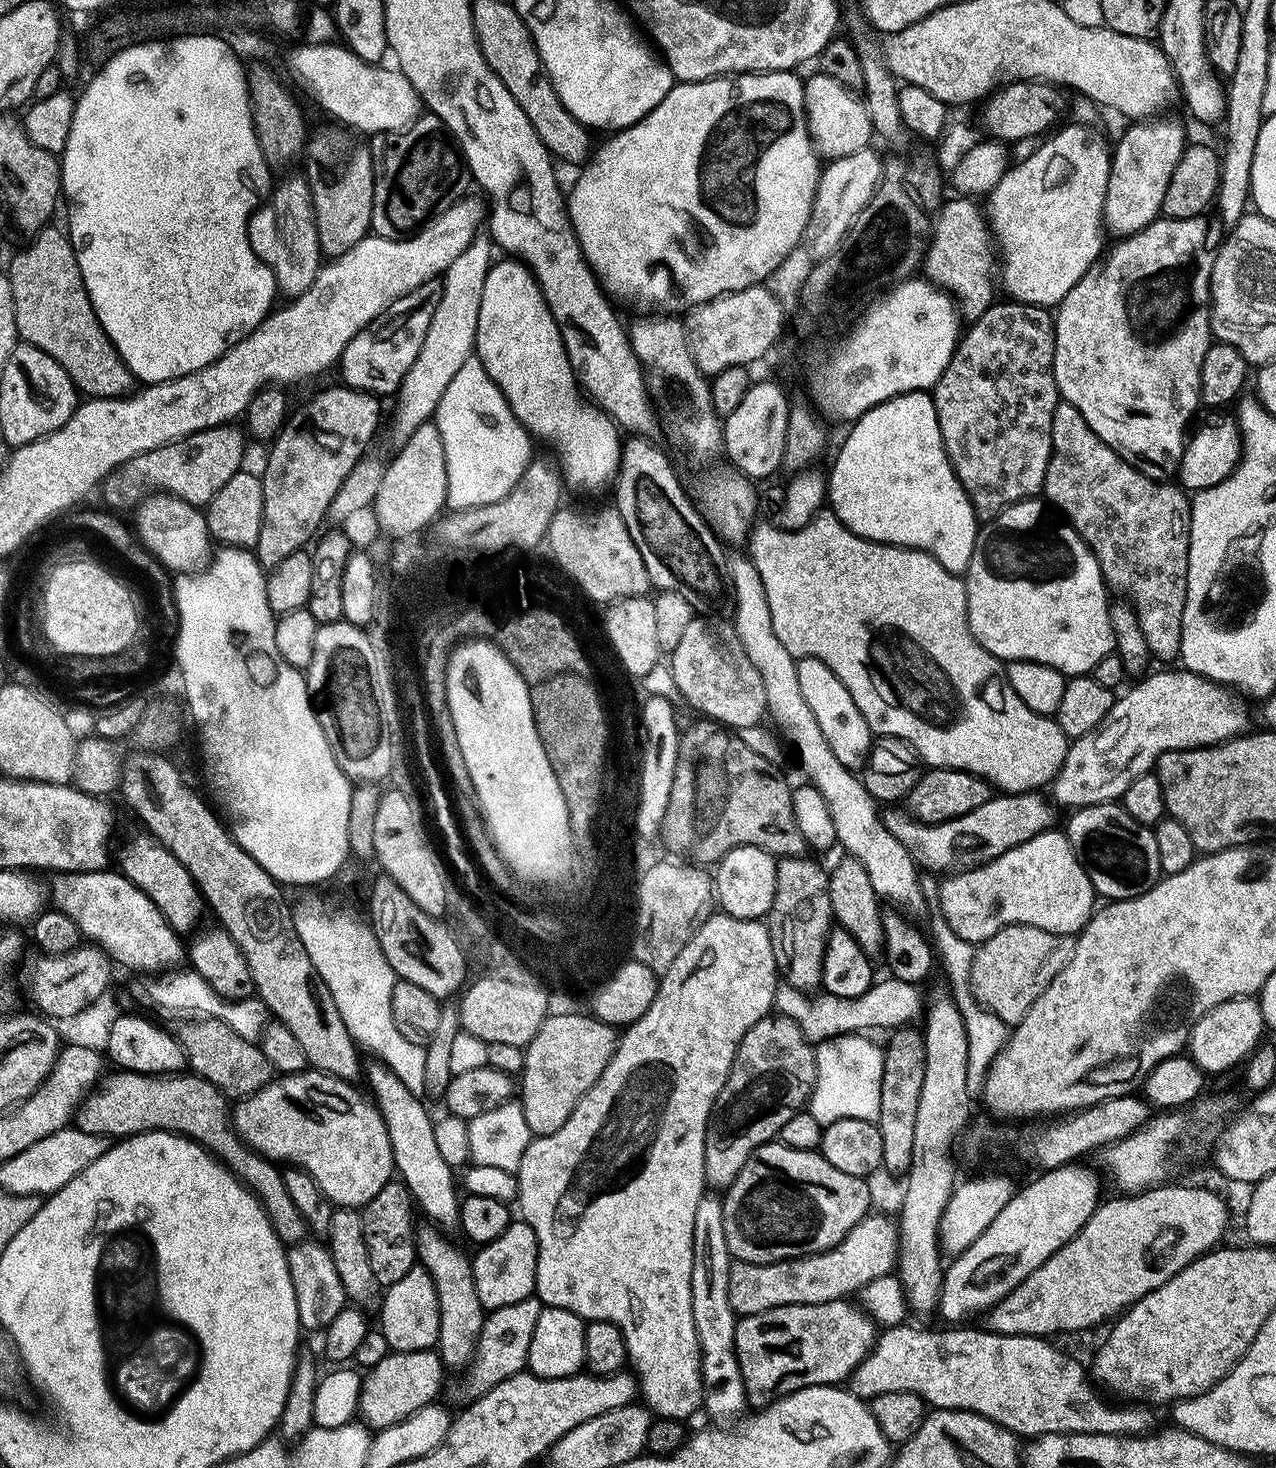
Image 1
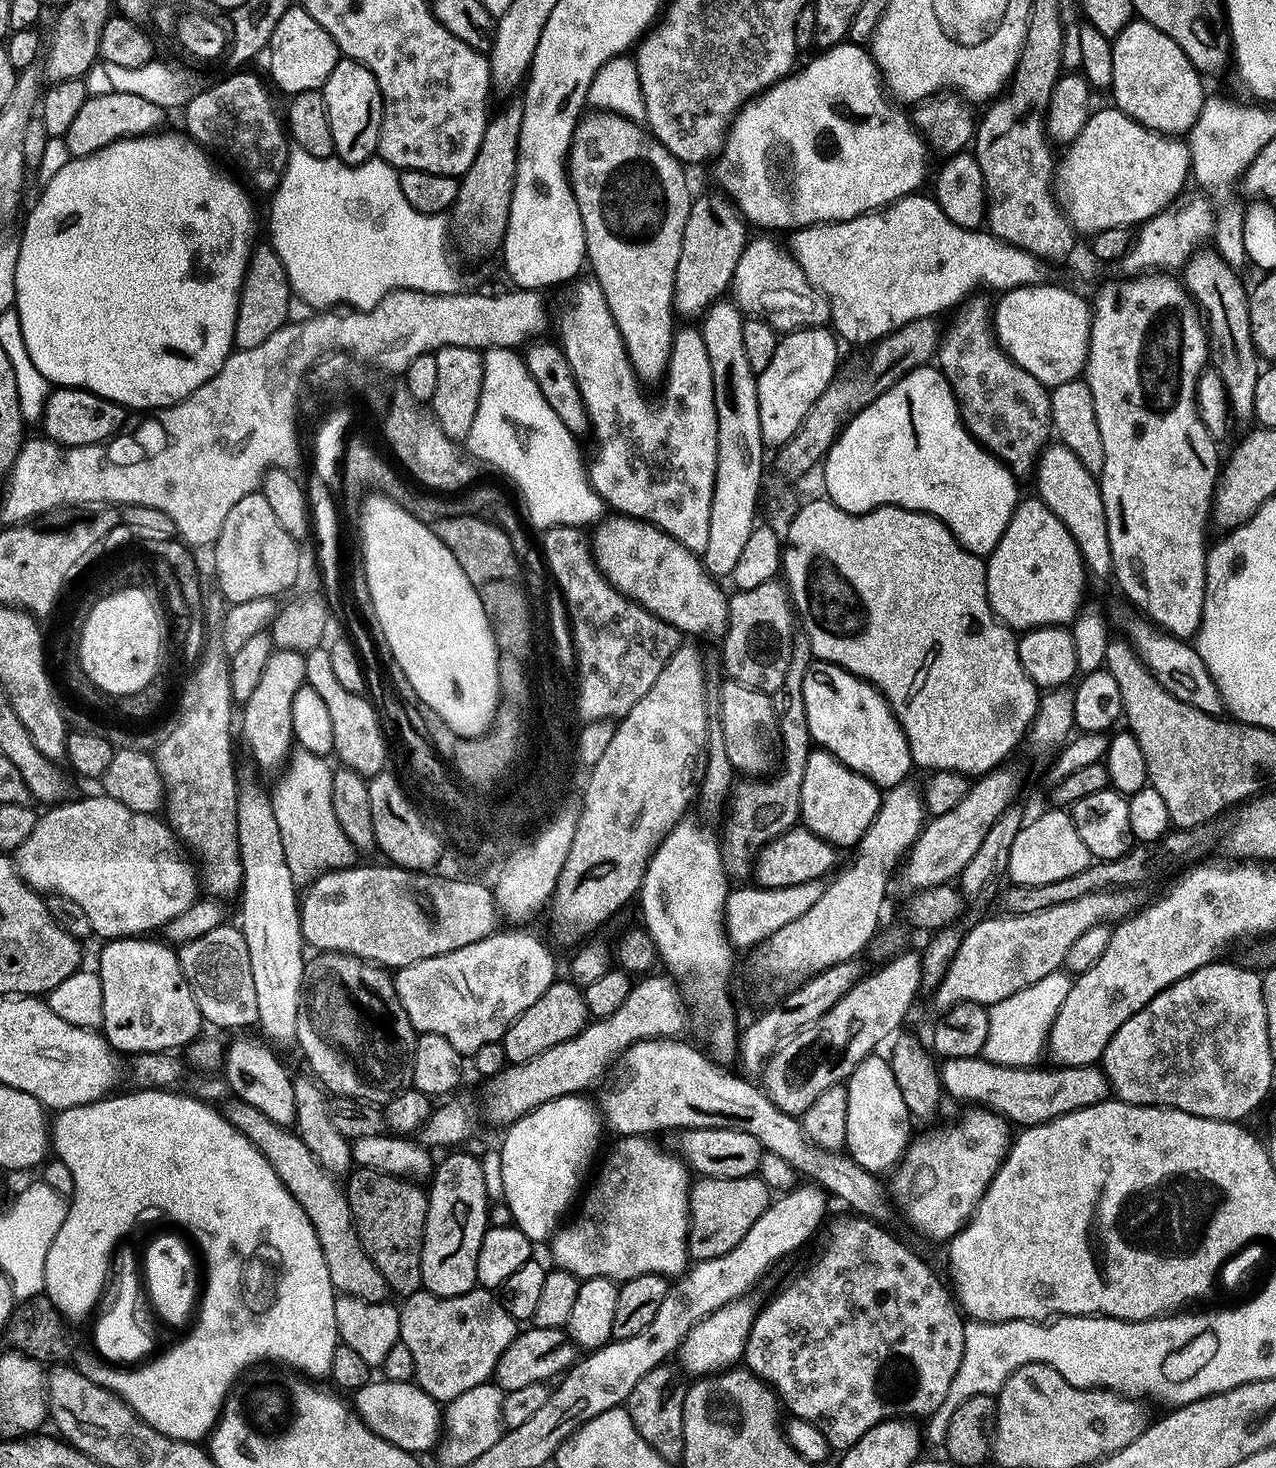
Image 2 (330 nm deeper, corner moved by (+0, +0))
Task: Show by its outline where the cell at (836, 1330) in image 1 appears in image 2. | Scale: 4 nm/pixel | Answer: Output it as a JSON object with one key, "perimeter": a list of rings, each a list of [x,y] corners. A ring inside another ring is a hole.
{"perimeter":[[[847,1214],[836,1220],[828,1228],[828,1245],[824,1253],[800,1274],[800,1292],[787,1292],[788,1296],[804,1296],[812,1308],[804,1308],[804,1316],[796,1316],[796,1308],[792,1308],[792,1328],[784,1328],[780,1332],[780,1324],[788,1324],[788,1308],[780,1312],[780,1304],[773,1304],[769,1299],[756,1313],[756,1321],[748,1335],[748,1345],[744,1347],[743,1363],[755,1374],[757,1381],[772,1385],[780,1397],[781,1403],[789,1413],[798,1419],[812,1423],[828,1437],[832,1450],[848,1449],[876,1423],[888,1418],[927,1418],[934,1415],[942,1406],[942,1402],[950,1394],[950,1382],[954,1382],[954,1374],[958,1374],[958,1366],[962,1362],[964,1349],[965,1317],[954,1299],[953,1293],[932,1273],[932,1268],[916,1252],[911,1252],[900,1240],[895,1240],[884,1226],[875,1220],[861,1218],[855,1214]]]}

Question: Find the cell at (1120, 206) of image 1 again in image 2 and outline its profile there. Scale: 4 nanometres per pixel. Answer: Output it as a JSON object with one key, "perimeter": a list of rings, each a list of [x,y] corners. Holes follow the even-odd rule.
{"perimeter":[[[1133,18],[1111,43],[1113,84],[1110,96],[1116,99],[1113,100],[1115,107],[1130,118],[1137,120],[1142,126],[1152,129],[1153,132],[1162,132],[1172,138],[1191,132],[1206,99],[1203,84],[1205,81],[1202,79],[1201,73],[1197,72],[1190,62],[1190,58],[1186,58],[1186,54],[1182,54],[1178,42],[1174,42],[1174,38],[1166,38],[1166,34],[1162,34],[1162,30],[1150,26],[1150,22]]]}

